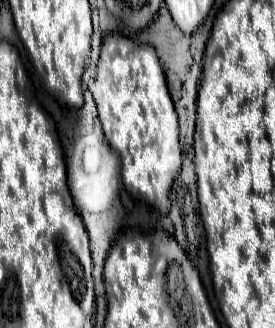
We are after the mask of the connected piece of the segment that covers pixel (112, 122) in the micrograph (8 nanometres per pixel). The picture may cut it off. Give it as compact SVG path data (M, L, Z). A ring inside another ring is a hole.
M109 35L103 39L101 55L97 63L97 75L95 81L89 85L89 91L97 103L99 121L103 125L105 137L109 145L121 155L121 175L125 189L135 195L143 197L147 203L155 205L161 215L169 211L169 191L173 185L173 179L177 177L181 169L181 147L179 147L179 121L177 113L167 89L167 79L163 73L163 67L159 63L159 57L151 45L141 44L125 37L125 35Z

